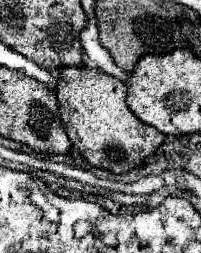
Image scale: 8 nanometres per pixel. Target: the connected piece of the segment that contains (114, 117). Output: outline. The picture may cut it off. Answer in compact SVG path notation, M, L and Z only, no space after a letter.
M88 66L62 68L56 96L70 142L94 168L104 168L112 174L136 170L144 166L144 160L152 156L166 140L160 130L144 124L134 116L134 112L126 104L126 84L116 80L114 76L100 74L98 70L92 70Z

